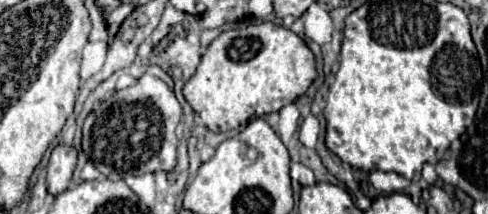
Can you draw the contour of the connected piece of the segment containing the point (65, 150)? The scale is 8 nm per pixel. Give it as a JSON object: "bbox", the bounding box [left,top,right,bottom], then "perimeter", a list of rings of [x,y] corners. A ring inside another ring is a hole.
{"bbox":[48,145,76,195],"perimeter":[[[56,145],[48,161],[48,193],[58,195],[66,191],[74,167],[76,167],[76,149],[70,145]]]}

